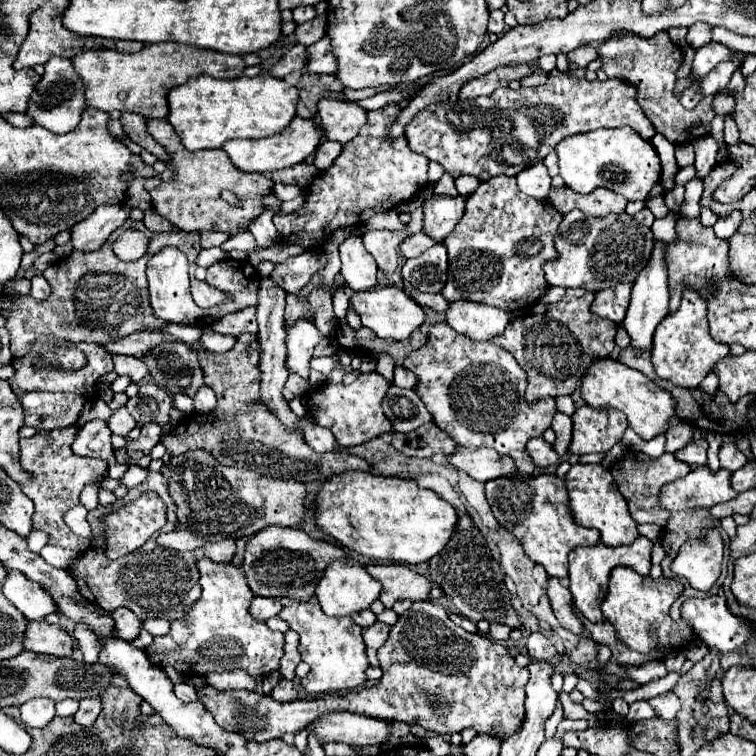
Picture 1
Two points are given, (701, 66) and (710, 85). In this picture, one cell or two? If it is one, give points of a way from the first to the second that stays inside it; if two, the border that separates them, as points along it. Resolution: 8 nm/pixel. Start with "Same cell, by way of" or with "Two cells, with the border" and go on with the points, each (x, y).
Two cells, with the border (703, 78), (707, 76), (707, 73), (711, 72), (711, 69), (714, 69), (717, 65), (719, 65), (720, 62), (726, 61), (734, 52)

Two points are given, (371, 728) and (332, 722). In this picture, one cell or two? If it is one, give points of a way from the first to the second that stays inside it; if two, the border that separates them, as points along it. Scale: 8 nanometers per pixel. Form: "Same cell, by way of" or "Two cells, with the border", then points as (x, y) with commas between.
Same cell, by way of (351, 724)

